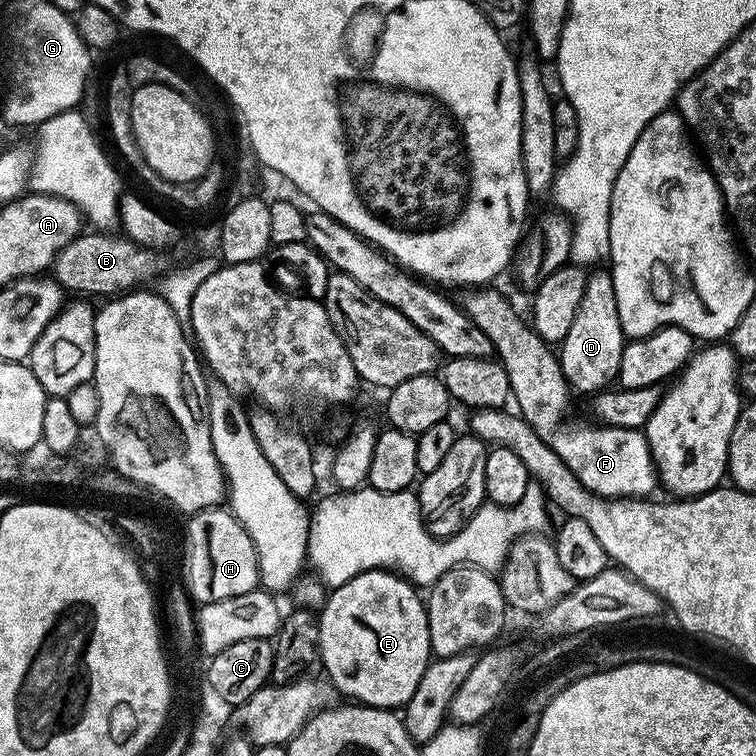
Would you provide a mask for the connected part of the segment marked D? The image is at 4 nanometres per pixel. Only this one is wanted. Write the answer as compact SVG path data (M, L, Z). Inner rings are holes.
M607 271L596 272L584 281L584 296L580 300L578 310L574 314L574 322L570 322L570 330L566 338L558 345L560 369L568 379L569 389L595 394L607 389L608 384L620 374L622 350L626 337L618 322L618 306L614 298L612 277Z

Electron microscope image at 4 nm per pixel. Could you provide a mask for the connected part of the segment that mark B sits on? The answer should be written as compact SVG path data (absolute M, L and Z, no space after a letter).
M92 230L92 233L87 236L87 234L81 234L79 236L74 237L69 244L63 248L58 255L56 255L55 261L50 269L51 275L54 274L55 283L59 284L61 289L67 290L68 288L72 292L85 292L88 296L104 296L100 298L108 298L111 297L113 294L123 294L129 290L135 289L137 287L136 279L139 278L140 272L144 272L148 268L148 255L150 255L149 249L146 248L142 244L136 244L135 241L129 240L127 236L123 234L117 234L117 236L108 236L112 234L105 234L103 231L100 230Z

